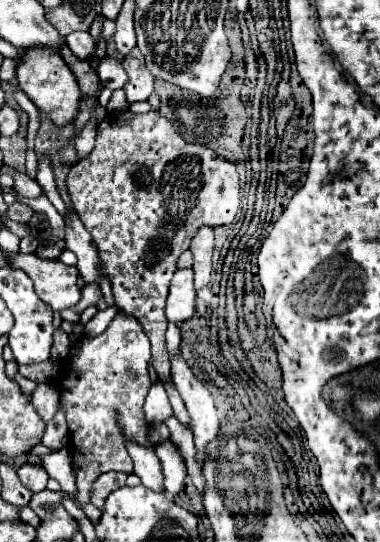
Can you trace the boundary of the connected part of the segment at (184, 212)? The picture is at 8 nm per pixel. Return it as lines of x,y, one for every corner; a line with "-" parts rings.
119,112
107,114
101,126
97,128
95,148
81,158
77,164
71,166
67,174
67,190
71,196
71,204
89,230
93,244
99,252
99,272
101,278
107,278
113,288
115,304
129,316
135,316
147,338
151,342
151,364
165,384
169,394
169,402
173,406
175,418
189,426
185,404
171,382
169,372
169,356
165,350
165,298
169,290
169,282
173,272
177,270
177,258
181,252
189,248
195,230
201,226
225,226
231,224
239,212
239,174
235,164
217,156
211,148
201,144
185,142
183,136
171,126
171,122
161,116
159,112
149,114
133,114
133,112

